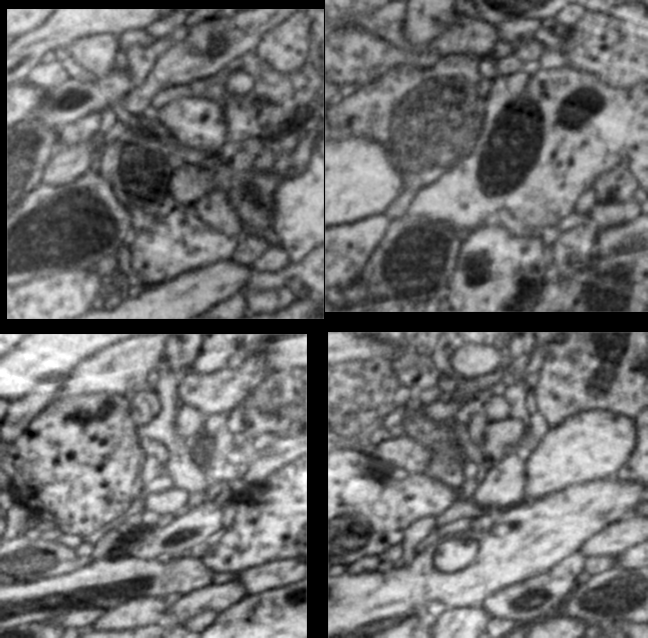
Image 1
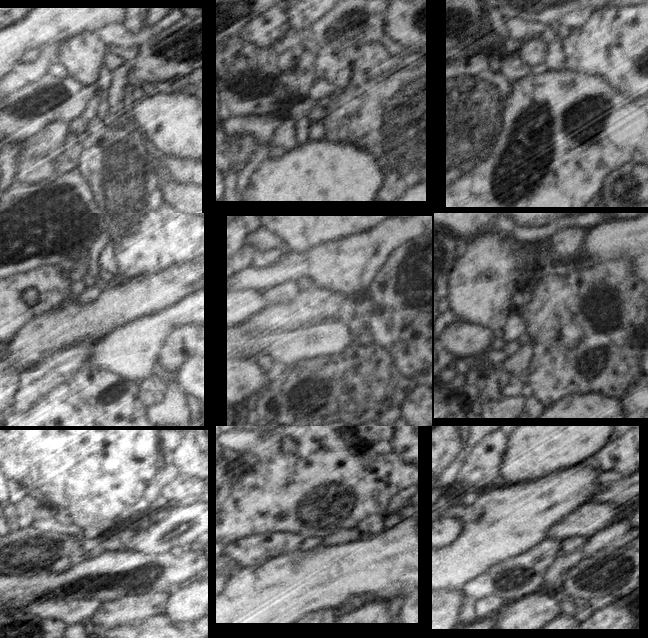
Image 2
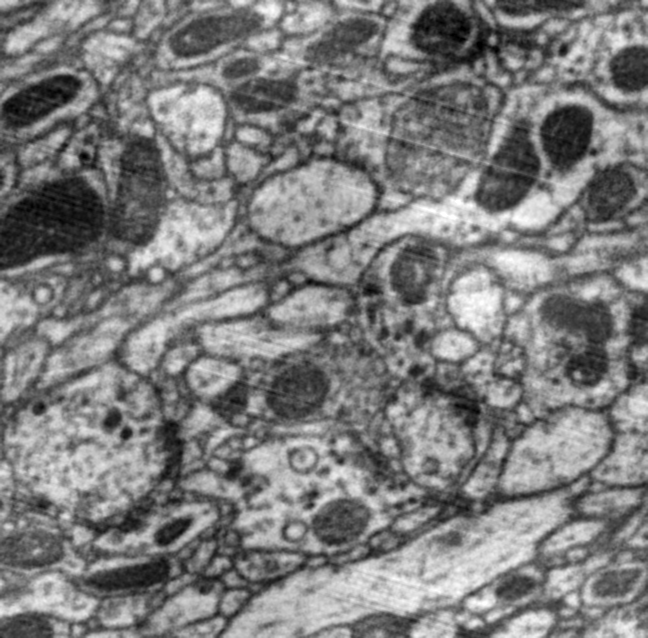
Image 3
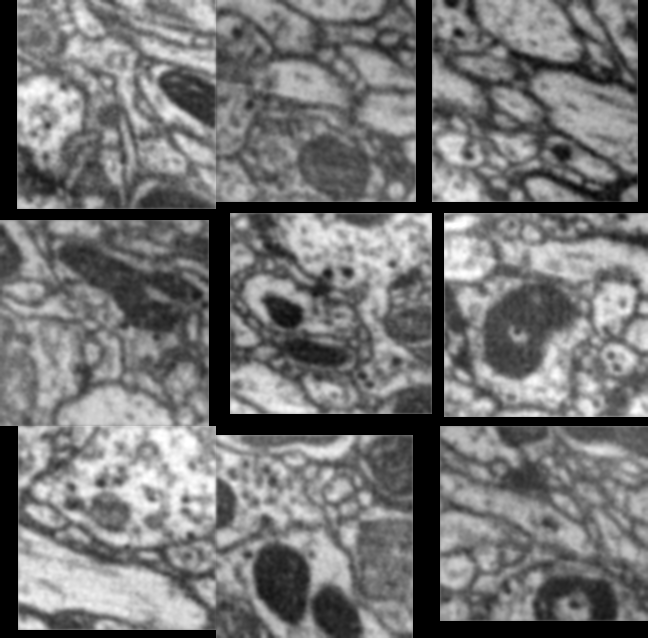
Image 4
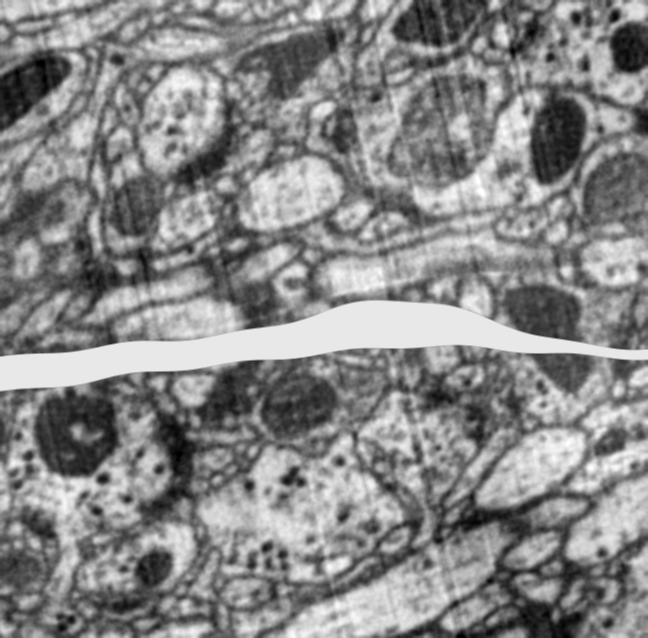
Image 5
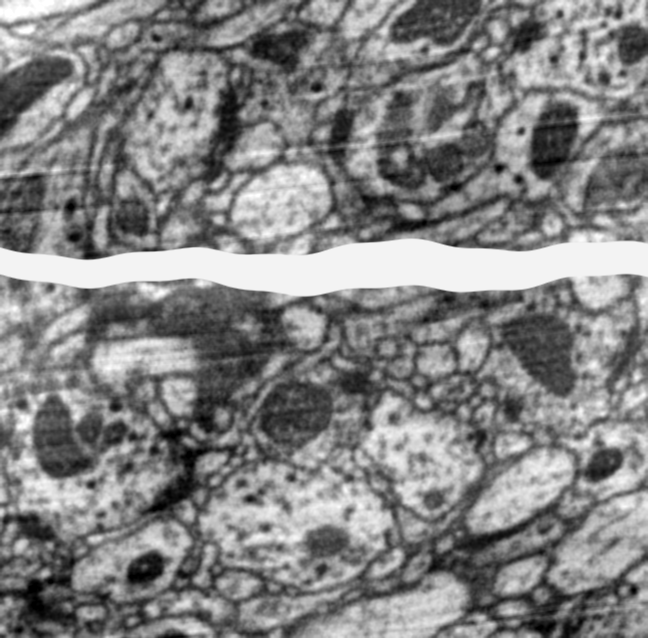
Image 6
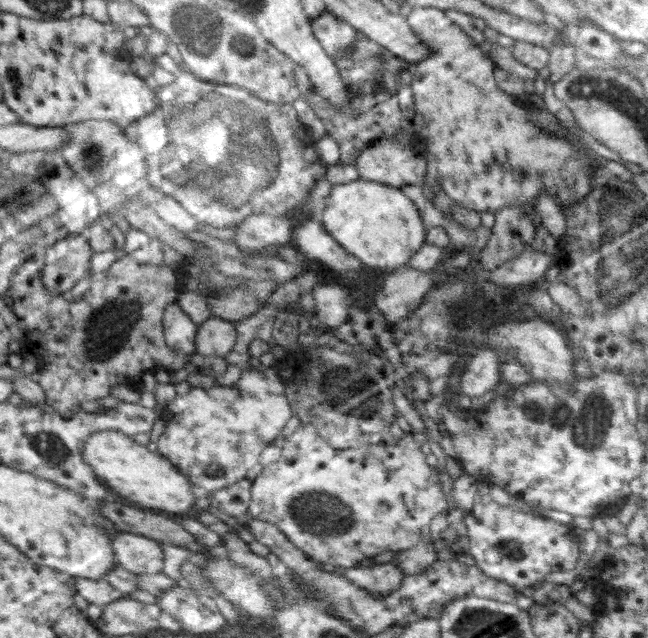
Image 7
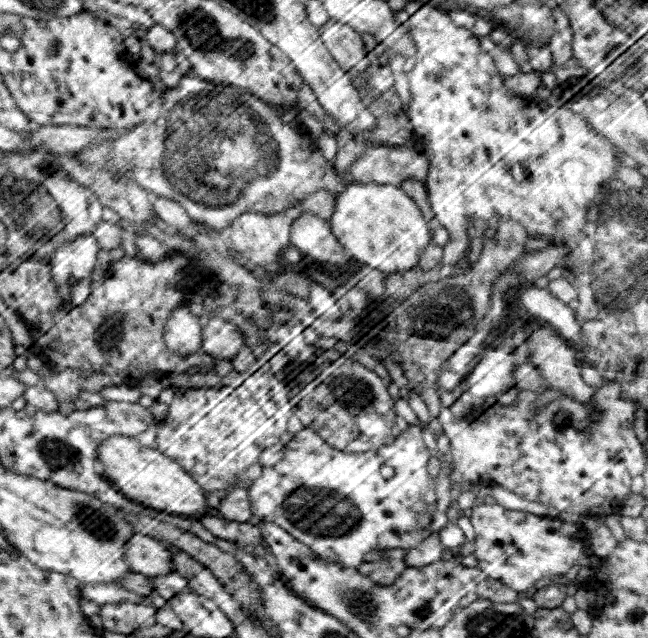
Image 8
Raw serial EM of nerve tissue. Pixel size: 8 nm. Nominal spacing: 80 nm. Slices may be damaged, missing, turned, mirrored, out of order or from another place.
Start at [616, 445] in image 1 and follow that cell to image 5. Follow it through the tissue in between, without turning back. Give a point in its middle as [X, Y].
[544, 460]

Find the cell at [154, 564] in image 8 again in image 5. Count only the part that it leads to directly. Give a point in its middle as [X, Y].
[537, 549]

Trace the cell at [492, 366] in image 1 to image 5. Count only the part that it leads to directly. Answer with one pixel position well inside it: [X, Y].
[439, 357]

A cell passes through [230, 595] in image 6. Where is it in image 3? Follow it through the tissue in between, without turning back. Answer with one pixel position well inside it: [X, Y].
[256, 567]

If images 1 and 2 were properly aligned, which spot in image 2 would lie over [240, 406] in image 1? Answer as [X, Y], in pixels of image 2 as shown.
[269, 393]

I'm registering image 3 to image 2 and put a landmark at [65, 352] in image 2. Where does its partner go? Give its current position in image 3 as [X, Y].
[77, 352]

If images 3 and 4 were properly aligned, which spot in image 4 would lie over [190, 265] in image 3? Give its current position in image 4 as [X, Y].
[464, 460]

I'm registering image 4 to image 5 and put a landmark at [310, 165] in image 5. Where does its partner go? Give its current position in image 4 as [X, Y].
[113, 403]

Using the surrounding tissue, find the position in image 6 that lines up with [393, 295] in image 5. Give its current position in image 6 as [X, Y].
[393, 344]

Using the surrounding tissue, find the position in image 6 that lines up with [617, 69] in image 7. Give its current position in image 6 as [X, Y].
[30, 50]

